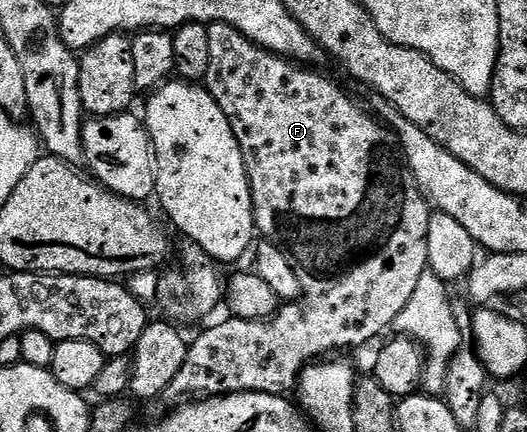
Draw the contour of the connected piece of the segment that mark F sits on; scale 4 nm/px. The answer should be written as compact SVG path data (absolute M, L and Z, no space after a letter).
M211 23L208 26L209 60L204 78L204 86L210 96L220 105L224 117L228 117L228 125L232 125L232 133L242 150L244 165L250 182L252 205L254 206L254 225L257 234L265 242L274 243L290 259L294 266L296 277L302 286L302 294L293 301L286 301L269 319L235 319L226 317L223 323L210 327L198 340L191 342L186 349L186 360L180 368L180 373L168 385L166 395L186 395L190 397L209 397L211 395L230 395L234 391L255 391L256 393L272 393L273 395L289 396L298 386L298 378L302 370L311 363L321 360L329 351L338 351L341 347L350 347L353 343L362 343L365 339L374 339L377 335L385 336L393 328L396 317L400 317L404 305L412 301L412 293L416 293L416 285L420 277L430 267L428 261L428 221L432 208L420 193L416 181L409 168L406 158L402 155L402 145L398 136L374 114L373 110L361 107L344 88L333 83L326 75L321 75L318 69L283 59L256 45L244 33L240 33L227 23Z

